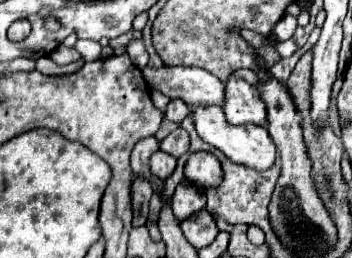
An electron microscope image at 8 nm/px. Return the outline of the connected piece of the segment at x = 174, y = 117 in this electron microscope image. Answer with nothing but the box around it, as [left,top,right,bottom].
[166,99,188,123]

